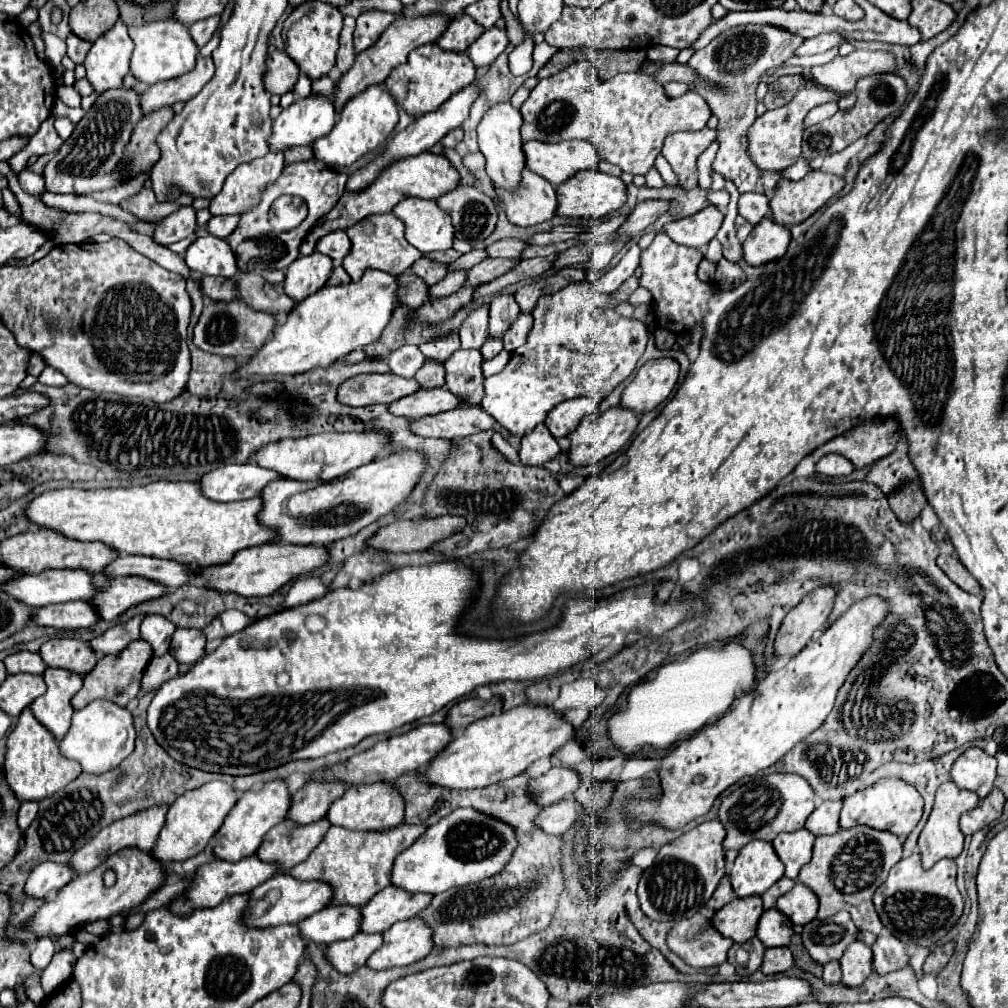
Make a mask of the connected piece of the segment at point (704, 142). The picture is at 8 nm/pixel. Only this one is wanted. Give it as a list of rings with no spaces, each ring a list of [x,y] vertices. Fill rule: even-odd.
[[[702,128],[698,132],[676,132],[664,140],[662,156],[668,160],[676,172],[680,186],[692,190],[698,186],[696,178],[696,160],[698,156],[718,138],[716,128]]]

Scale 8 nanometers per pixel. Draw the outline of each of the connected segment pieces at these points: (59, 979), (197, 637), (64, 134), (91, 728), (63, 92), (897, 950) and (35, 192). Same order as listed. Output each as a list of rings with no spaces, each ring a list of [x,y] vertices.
[[[60,948],[54,954],[48,968],[42,972],[42,988],[44,988],[44,992],[52,994],[62,982],[66,982],[74,972],[74,964],[76,964],[76,956],[72,954],[72,950],[70,948]]]
[[[178,628],[170,644],[170,654],[180,664],[196,664],[204,656],[204,650],[206,636],[196,628]]]
[[[60,116],[60,118],[56,118],[56,130],[58,130],[58,134],[60,134],[60,138],[62,140],[68,140],[68,136],[72,134],[72,130],[74,130],[74,124],[66,118],[66,116]]]
[[[94,700],[82,710],[74,712],[72,726],[64,736],[64,740],[60,742],[60,752],[70,760],[80,762],[84,772],[104,774],[120,766],[120,762],[132,754],[134,740],[136,740],[136,728],[132,714],[114,702]]]
[[[62,86],[62,88],[58,90],[58,94],[60,94],[60,98],[62,98],[62,102],[64,102],[66,106],[72,106],[72,108],[78,108],[78,106],[80,106],[80,94],[78,94],[74,88]]]
[[[880,934],[872,946],[872,968],[880,976],[906,968],[908,960],[910,956],[906,954],[906,946],[890,934]]]
[[[24,168],[24,170],[20,170],[18,178],[20,178],[20,186],[24,186],[24,190],[28,190],[32,196],[40,198],[40,194],[44,192],[44,180],[40,174],[34,174],[28,168]]]

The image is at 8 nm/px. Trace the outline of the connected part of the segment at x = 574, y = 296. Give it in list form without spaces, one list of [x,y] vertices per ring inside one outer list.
[[[578,282],[566,286],[556,294],[546,294],[540,298],[536,310],[532,312],[534,326],[528,334],[528,340],[520,350],[512,352],[506,368],[484,380],[486,396],[482,400],[482,408],[510,434],[524,436],[534,430],[540,422],[544,422],[546,414],[564,400],[588,396],[596,400],[604,400],[620,382],[624,382],[636,368],[636,362],[642,356],[642,350],[648,342],[646,326],[640,320],[628,320],[616,314],[614,310],[596,308],[590,300],[586,300],[586,282]]]

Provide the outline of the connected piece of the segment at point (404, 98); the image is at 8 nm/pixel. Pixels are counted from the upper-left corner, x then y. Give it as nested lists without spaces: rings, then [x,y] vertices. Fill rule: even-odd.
[[[424,44],[408,54],[408,62],[396,66],[386,78],[386,88],[408,114],[420,116],[438,110],[450,96],[476,80],[476,66],[466,52],[446,52],[438,44]]]

